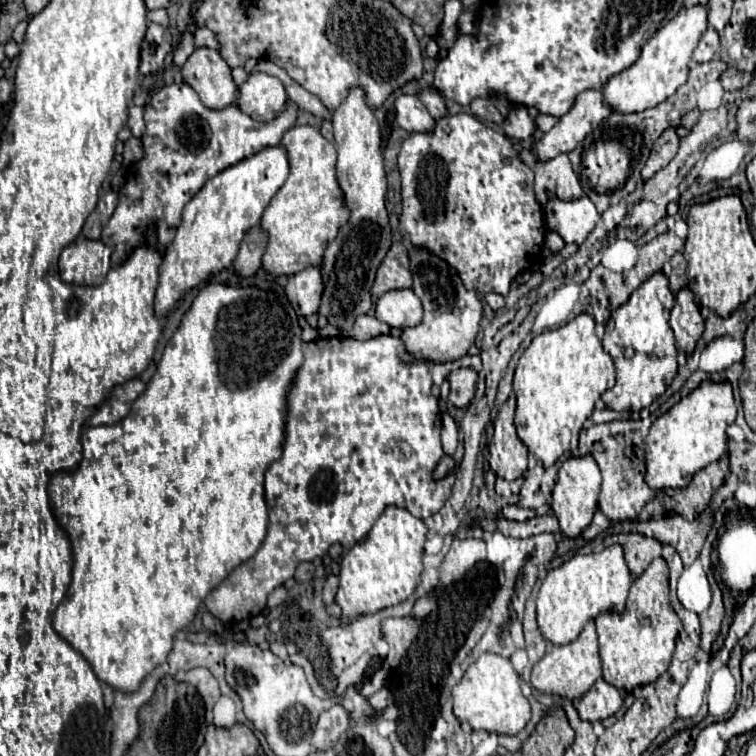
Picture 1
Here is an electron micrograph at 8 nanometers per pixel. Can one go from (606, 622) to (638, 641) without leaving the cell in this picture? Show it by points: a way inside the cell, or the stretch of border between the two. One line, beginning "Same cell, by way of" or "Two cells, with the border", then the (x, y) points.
Same cell, by way of (626, 627)

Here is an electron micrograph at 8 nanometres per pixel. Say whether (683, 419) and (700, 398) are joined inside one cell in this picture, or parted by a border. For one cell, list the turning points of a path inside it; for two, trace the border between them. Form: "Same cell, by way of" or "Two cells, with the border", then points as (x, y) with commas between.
Same cell, by way of (690, 407)

